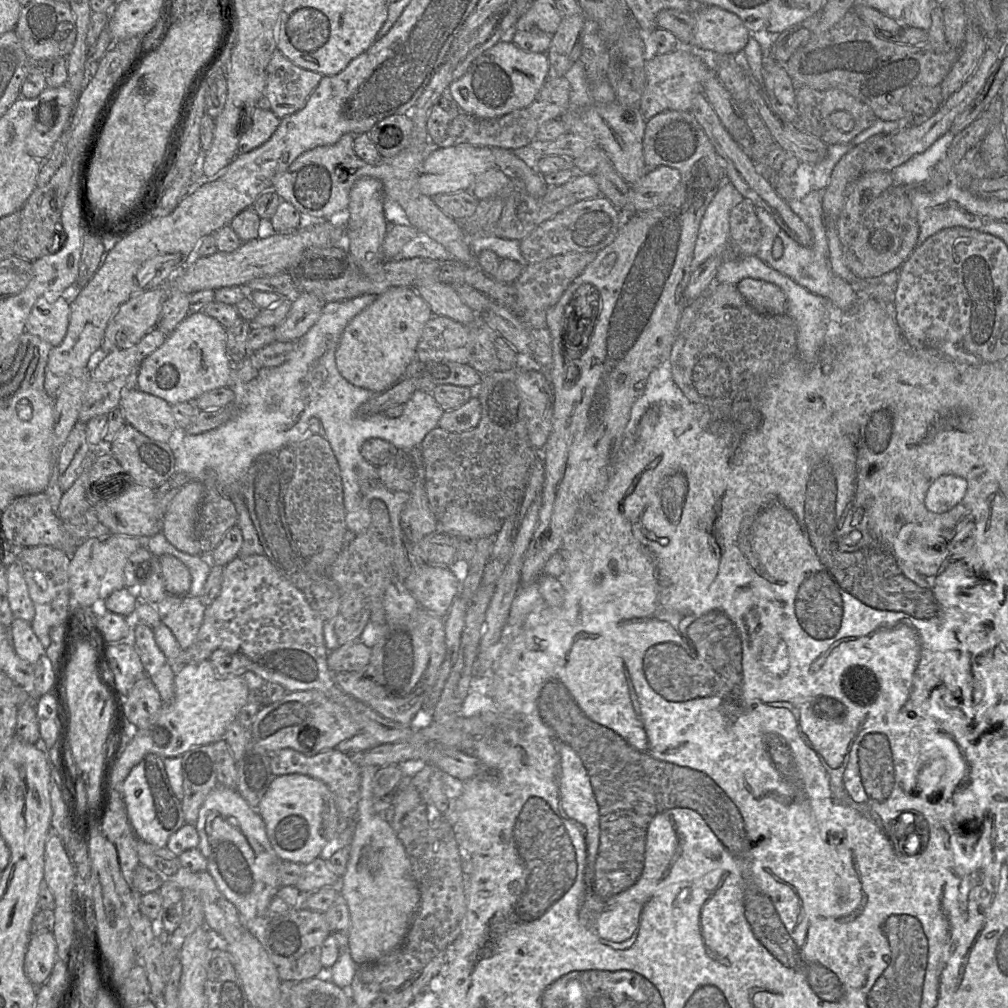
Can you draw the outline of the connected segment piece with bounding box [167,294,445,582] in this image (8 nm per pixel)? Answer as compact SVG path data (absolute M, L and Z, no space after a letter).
M368 294L327 303L317 322L306 334L295 341L294 349L283 364L277 367L263 367L259 369L254 379L245 383L245 406L235 418L201 434L187 434L182 428L178 427L178 438L172 437L167 442L175 458L174 472L185 473L192 480L199 482L203 481L206 469L213 469L216 472L219 490L222 492L222 495L231 500L237 512L237 526L240 528L243 537L242 546L238 554L239 557L264 555L264 550L250 519L243 495L240 493L239 480L246 474L252 462L259 455L266 452L278 452L283 447L295 446L308 436L317 435L310 434L308 428L309 419L317 418L322 423L323 432L320 435L324 436L330 443L340 467L347 529L353 531L356 535L365 532L372 520L371 502L373 500L384 502L392 528L395 575L402 582L409 576L411 572L411 555L401 526L401 513L410 498L410 492L391 491L382 485L378 477L377 466L367 462L361 455L360 449L362 444L370 438L385 440L393 444L397 449L404 451L418 448L427 434L438 427L439 420L445 411L439 406L432 394L416 390L411 398L403 404L403 413L398 418L387 417L384 413L378 413L367 418L357 416L358 408L378 394L349 383L337 369L335 353L346 326L356 315L372 304L377 296Z

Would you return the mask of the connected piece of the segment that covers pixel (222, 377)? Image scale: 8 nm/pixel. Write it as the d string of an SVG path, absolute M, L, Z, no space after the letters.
M203 311L188 314L167 335L165 342L141 363L137 387L142 392L164 399L169 404L195 401L203 393L231 387L239 381L235 366L227 355L226 329Z

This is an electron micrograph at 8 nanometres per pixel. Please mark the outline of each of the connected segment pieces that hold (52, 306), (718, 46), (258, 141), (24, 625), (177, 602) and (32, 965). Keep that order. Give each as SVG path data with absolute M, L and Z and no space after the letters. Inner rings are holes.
M61 295L54 302L49 302L44 296L39 297L31 308L25 330L52 347L60 345L68 329L72 296Z
M717 6L692 12L696 20L693 44L718 55L744 51L752 33L733 12Z
M256 107L251 118L245 115L243 131L240 131L238 153L247 153L261 146L276 131L279 123L280 118L271 109Z
M14 618L10 628L9 636L16 654L30 664L35 664L42 655L46 655L39 639L33 632L29 622Z
M167 594L163 600L153 604L160 620L174 635L182 650L194 642L201 627L206 607L198 597Z
M49 929L34 932L28 942L23 969L34 986L41 986L48 980L56 960L57 944Z

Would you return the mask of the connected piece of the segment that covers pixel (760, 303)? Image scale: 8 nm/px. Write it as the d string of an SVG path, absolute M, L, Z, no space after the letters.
M745 278L737 284L744 299L759 313L783 315L787 301L784 292L776 285L753 278Z

